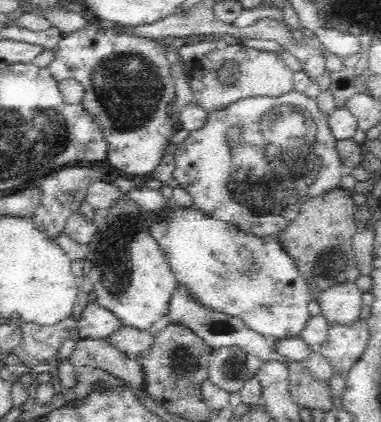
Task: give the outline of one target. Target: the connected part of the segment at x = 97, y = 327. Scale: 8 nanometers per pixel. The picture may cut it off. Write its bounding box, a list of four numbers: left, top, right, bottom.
[77,301,124,339]

